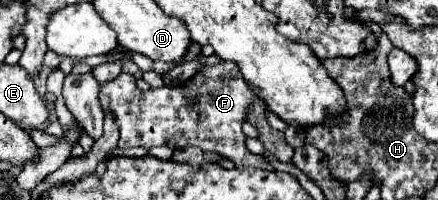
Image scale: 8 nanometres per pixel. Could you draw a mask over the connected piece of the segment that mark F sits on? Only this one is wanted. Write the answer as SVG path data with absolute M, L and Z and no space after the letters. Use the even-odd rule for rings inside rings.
M236 62L206 66L204 72L200 72L182 88L164 86L142 92L130 74L120 74L110 82L100 84L100 106L104 112L114 116L114 122L120 128L120 148L170 146L176 150L200 146L206 152L216 152L220 158L232 160L236 167L252 166L270 172L274 166L264 156L256 156L246 148L246 136L242 132L242 124L248 120L254 100L258 100L258 94L244 80ZM192 94L200 94L202 98L196 108L188 110L186 100Z

